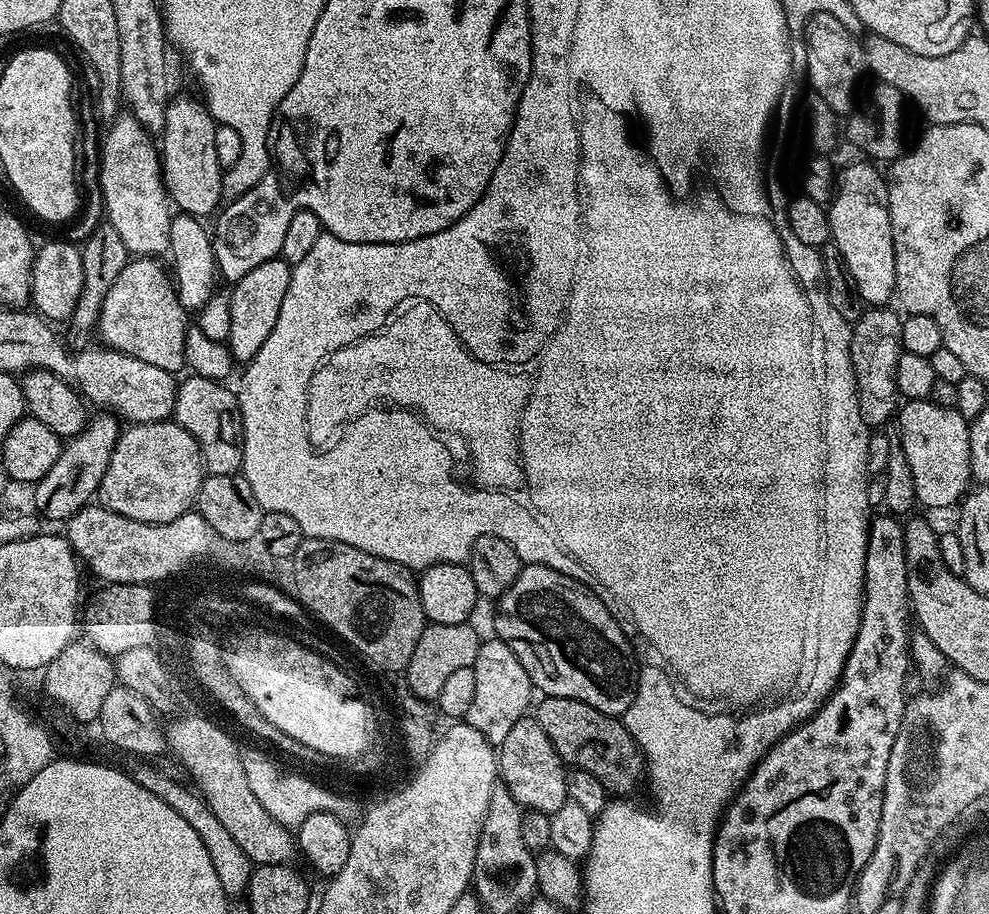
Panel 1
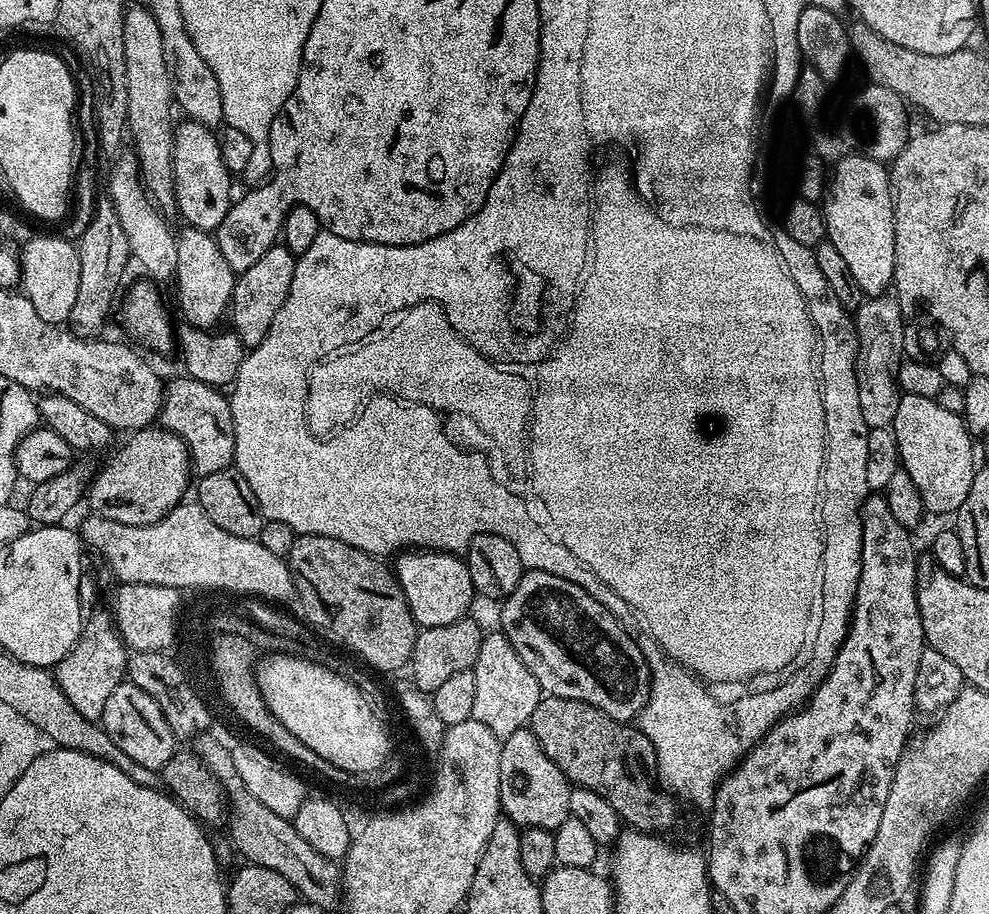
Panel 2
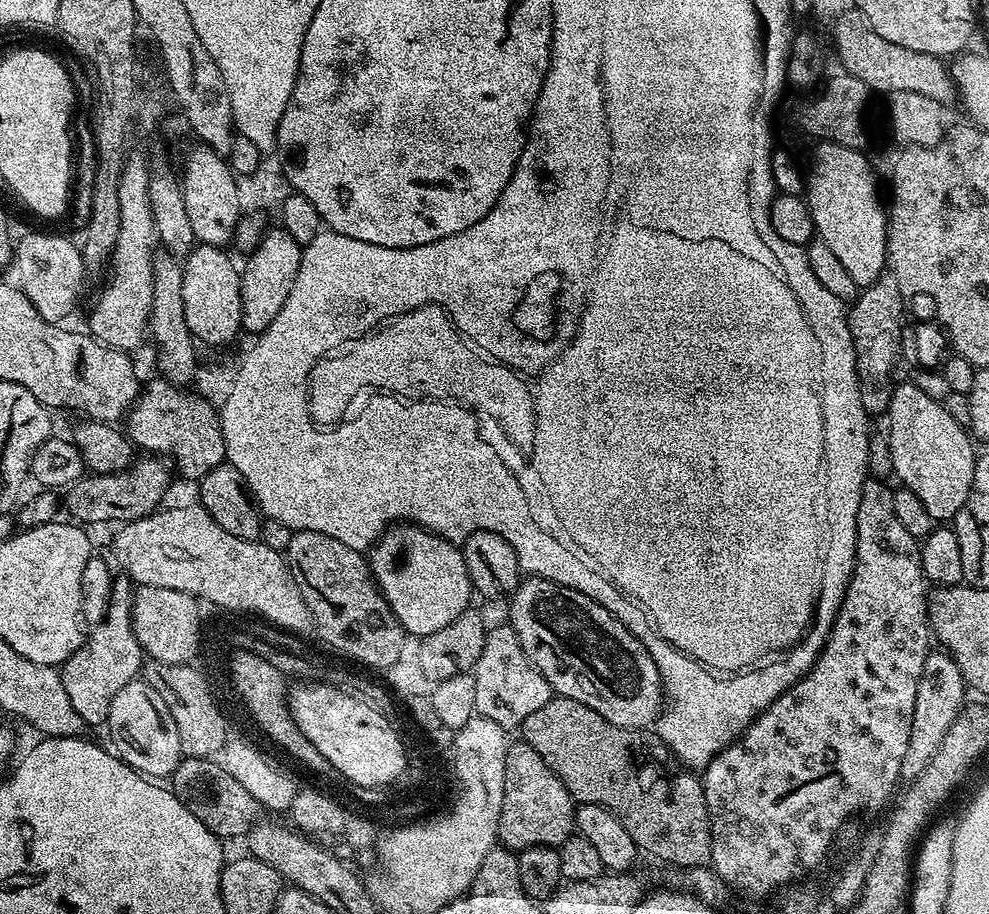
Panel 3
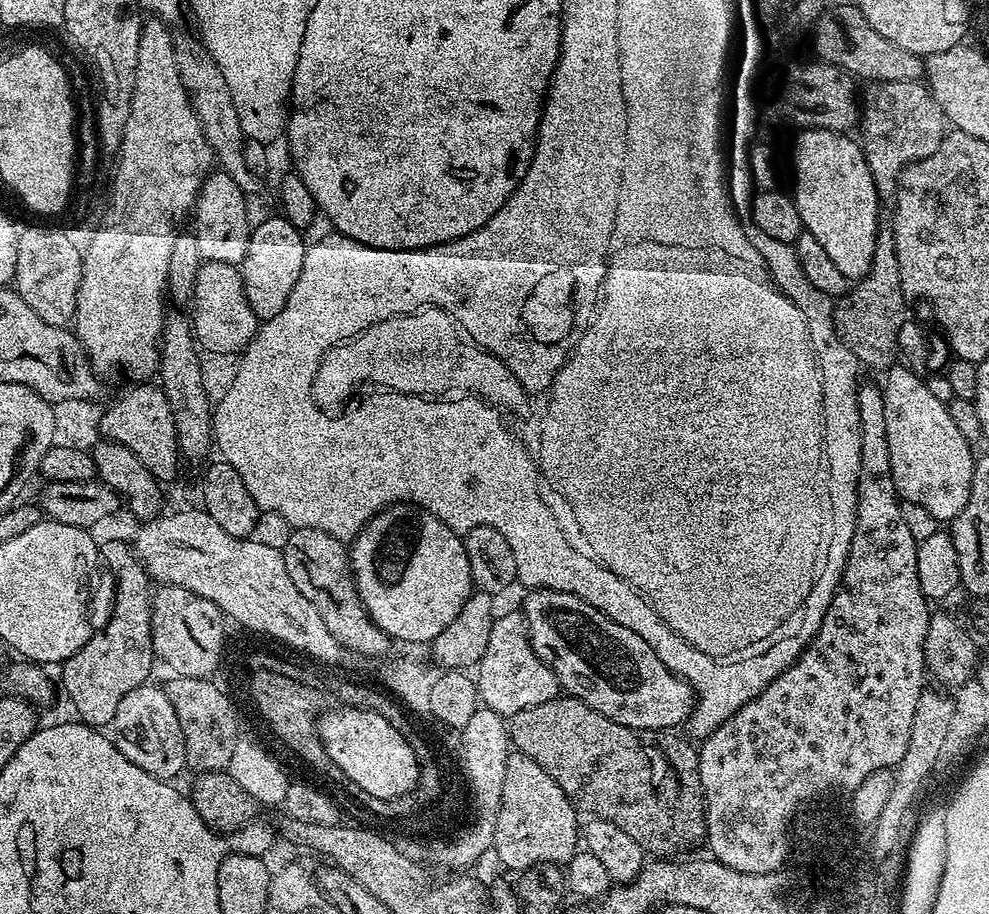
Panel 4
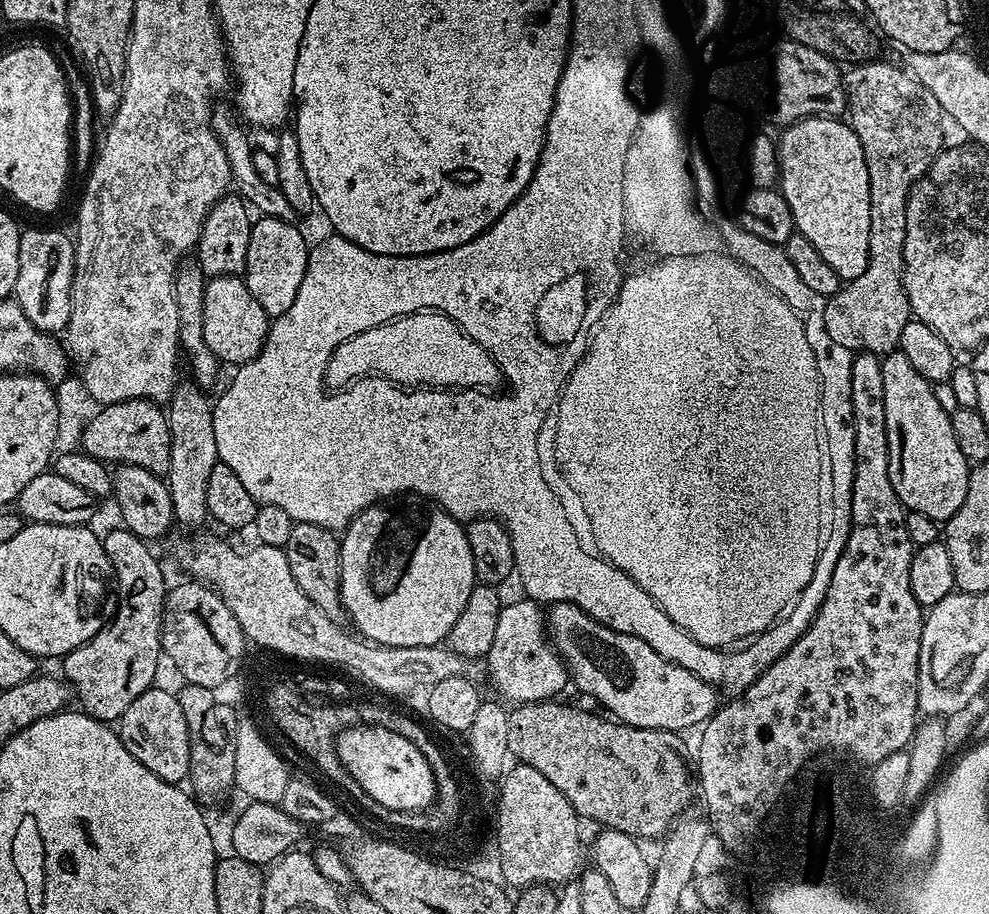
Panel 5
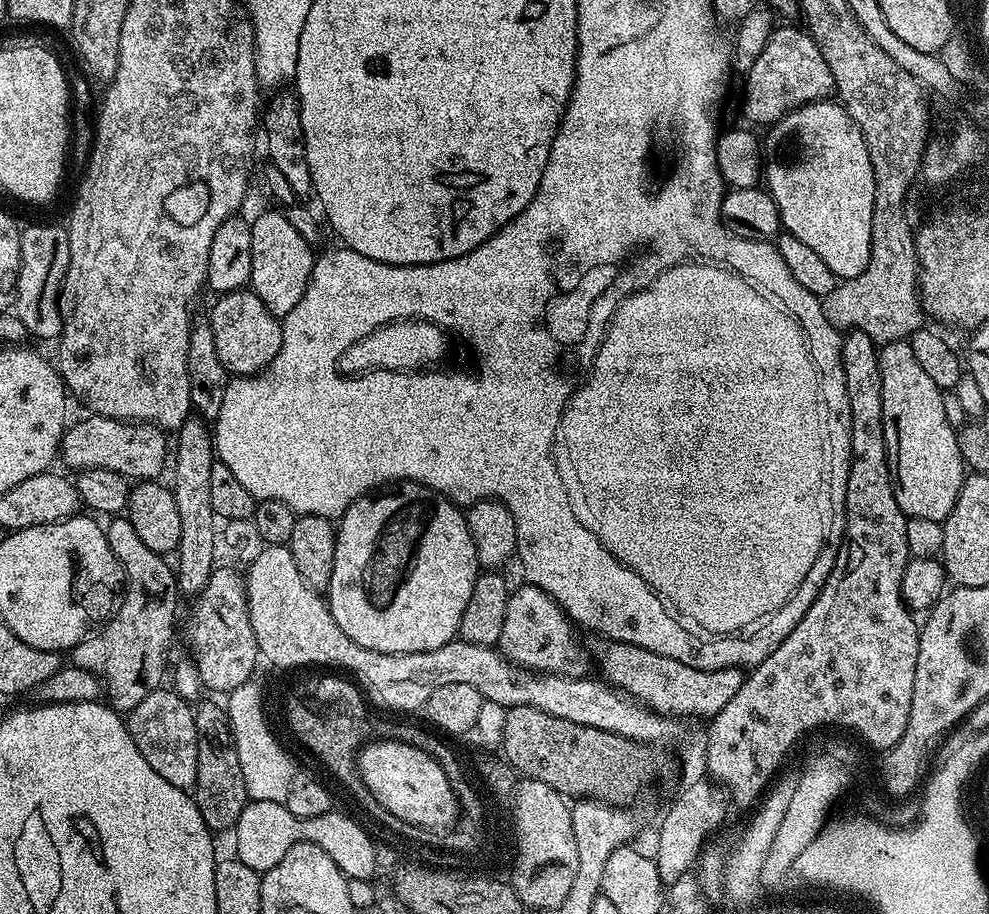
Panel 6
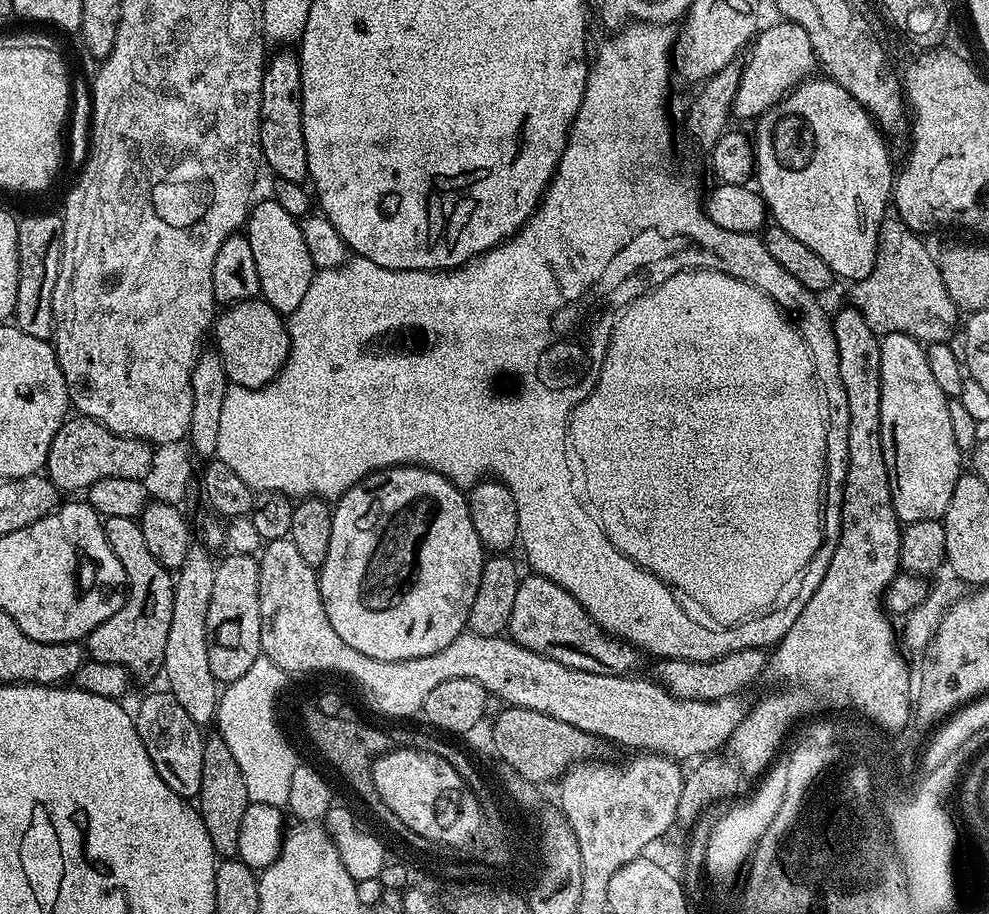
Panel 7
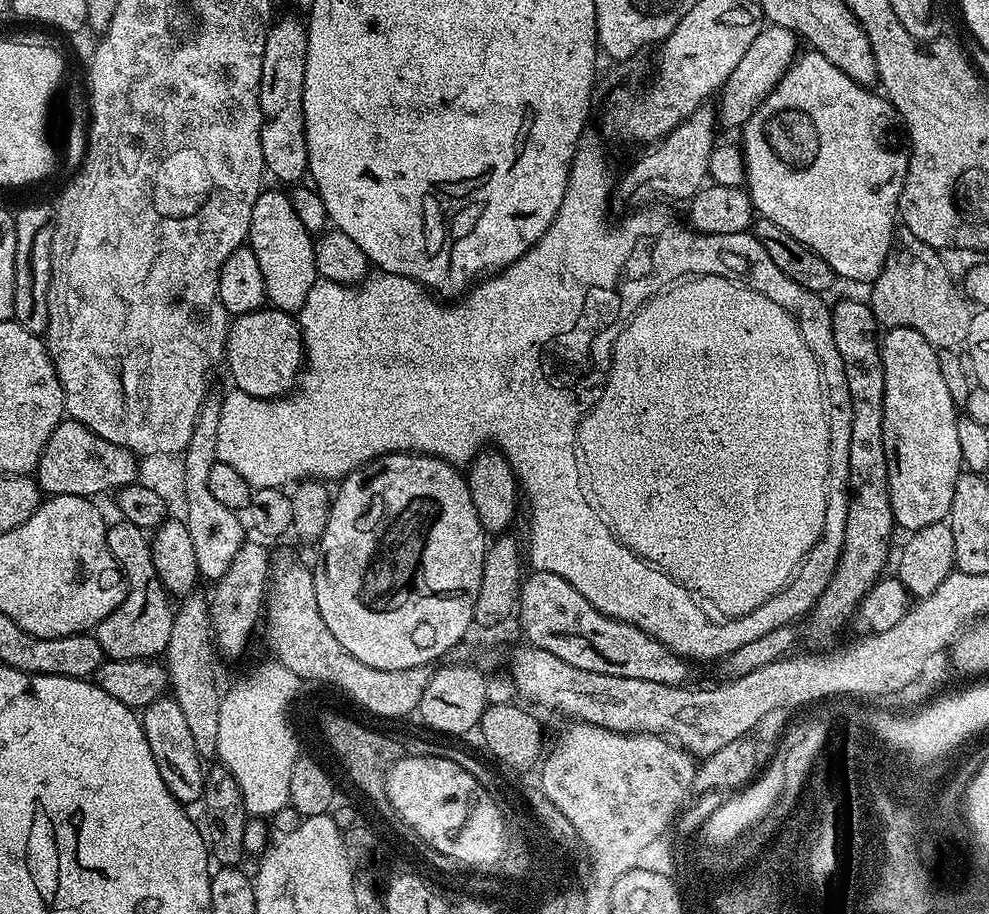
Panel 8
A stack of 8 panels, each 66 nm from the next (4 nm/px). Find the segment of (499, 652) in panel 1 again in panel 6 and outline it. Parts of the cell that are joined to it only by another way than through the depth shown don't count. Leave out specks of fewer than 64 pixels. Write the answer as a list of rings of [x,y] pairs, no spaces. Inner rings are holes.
[[[527,582],[521,585],[521,588],[513,587],[509,591],[498,650],[517,668],[549,676],[587,677],[590,660],[572,633],[574,624],[568,613],[557,600],[546,594],[546,590]]]

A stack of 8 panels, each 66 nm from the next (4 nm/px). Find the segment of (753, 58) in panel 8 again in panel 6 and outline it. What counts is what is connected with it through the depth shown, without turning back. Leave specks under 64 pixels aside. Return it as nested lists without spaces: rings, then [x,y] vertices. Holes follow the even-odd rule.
[[[773,27],[772,36],[766,42],[765,49],[750,67],[746,75],[748,89],[744,92],[744,116],[749,125],[777,124],[788,112],[811,104],[813,100],[827,100],[833,95],[836,83],[822,58],[819,48],[803,27]]]

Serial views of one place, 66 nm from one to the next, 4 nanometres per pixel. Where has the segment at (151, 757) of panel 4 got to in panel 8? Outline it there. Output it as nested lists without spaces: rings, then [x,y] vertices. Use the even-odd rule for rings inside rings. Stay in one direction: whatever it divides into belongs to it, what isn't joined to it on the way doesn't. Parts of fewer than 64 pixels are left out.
[[[161,698],[149,704],[142,712],[142,723],[144,733],[146,734],[146,742],[150,742],[150,754],[154,754],[154,762],[158,762],[158,770],[162,774],[162,782],[166,782],[166,786],[174,794],[174,798],[185,806],[191,806],[192,803],[199,801],[204,795],[204,777],[206,775],[205,765],[202,758],[198,754],[198,746],[194,746],[194,737],[190,735],[190,729],[186,722],[186,717],[182,715],[182,706],[178,706],[178,702],[171,698]]]

